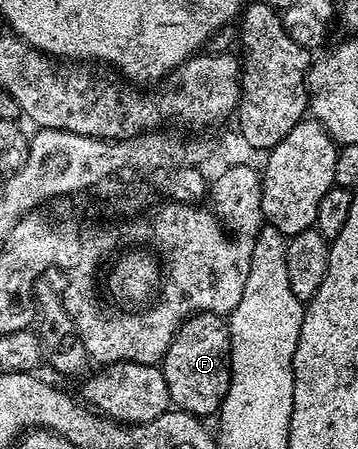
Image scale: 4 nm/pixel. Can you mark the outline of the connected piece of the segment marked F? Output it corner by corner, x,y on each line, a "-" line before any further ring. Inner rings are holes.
196,313
186,318
168,351
163,355
160,368
164,375
164,383
168,383
168,395
173,408
182,409
185,413
193,413
199,419
213,418
222,408
224,395
228,395
230,386
230,327
217,313

